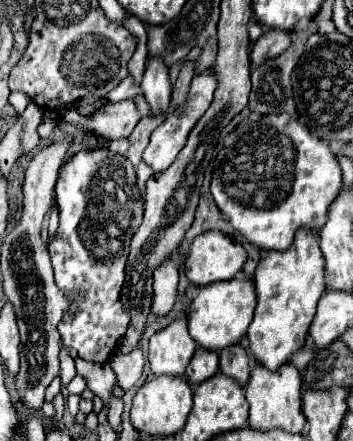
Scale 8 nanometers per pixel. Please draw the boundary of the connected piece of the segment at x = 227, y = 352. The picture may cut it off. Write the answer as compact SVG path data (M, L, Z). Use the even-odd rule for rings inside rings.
M238 344L220 350L220 372L246 386L250 372L250 358L246 356L246 350Z

